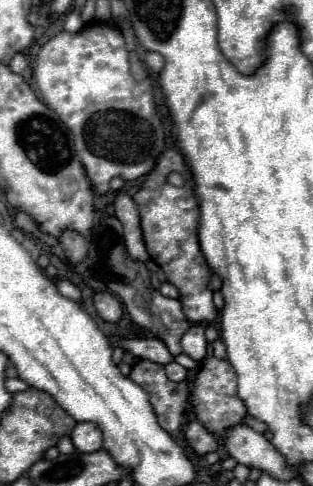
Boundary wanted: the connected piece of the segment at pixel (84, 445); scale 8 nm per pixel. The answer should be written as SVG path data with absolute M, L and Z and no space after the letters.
M78 422L72 430L72 442L78 452L98 452L102 448L102 432L92 422Z

